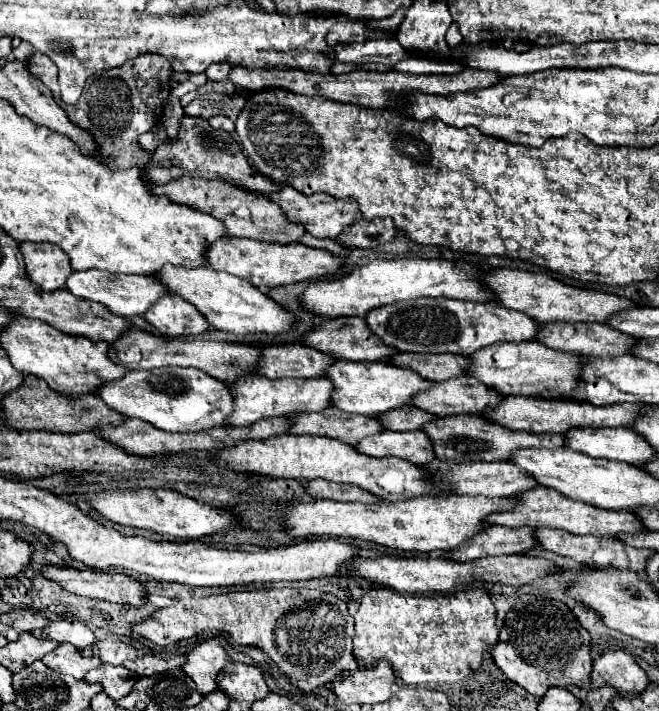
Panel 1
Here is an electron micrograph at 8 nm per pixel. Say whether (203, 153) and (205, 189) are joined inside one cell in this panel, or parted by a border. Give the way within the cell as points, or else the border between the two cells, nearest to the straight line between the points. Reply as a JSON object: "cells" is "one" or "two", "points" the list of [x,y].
{"cells":"two","points":[[148,185],[168,184],[173,180],[184,177],[221,179],[252,191],[252,193],[269,195]]}

